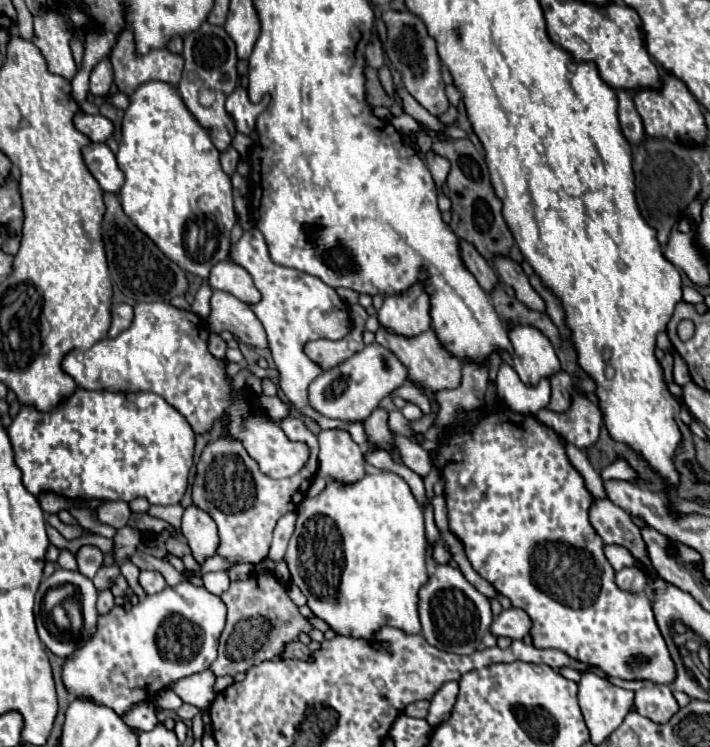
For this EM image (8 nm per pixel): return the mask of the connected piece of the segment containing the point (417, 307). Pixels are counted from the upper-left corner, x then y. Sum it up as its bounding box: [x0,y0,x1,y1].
[378,281,432,337]

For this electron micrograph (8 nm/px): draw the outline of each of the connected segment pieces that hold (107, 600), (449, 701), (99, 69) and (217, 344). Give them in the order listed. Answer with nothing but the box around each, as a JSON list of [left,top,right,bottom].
[[98,589,114,613],[426,681,458,729],[90,59,112,97],[208,333,226,361]]

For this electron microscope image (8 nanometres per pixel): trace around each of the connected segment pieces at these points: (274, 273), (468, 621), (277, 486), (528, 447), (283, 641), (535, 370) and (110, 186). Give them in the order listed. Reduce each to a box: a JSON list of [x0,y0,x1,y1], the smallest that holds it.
[[230,229,368,453],[418,565,492,655],[192,417,318,563],[432,403,674,685],[210,569,314,677],[500,325,560,385],[82,143,122,193]]

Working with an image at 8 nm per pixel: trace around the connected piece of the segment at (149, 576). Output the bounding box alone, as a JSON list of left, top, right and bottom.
[138,571,166,595]

